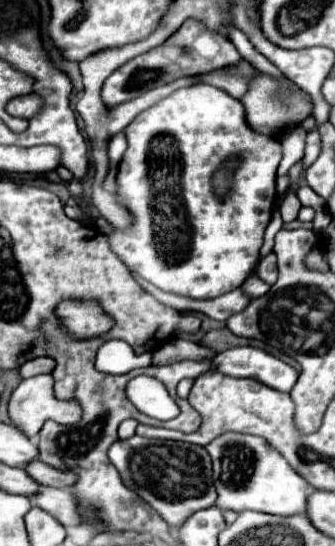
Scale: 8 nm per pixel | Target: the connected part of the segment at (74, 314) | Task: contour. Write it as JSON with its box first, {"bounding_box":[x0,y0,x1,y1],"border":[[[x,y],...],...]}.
{"bounding_box":[58,300,112,338],"border":[[[66,300],[58,306],[58,316],[76,338],[92,338],[112,328],[112,320],[102,312],[98,302]]]}

